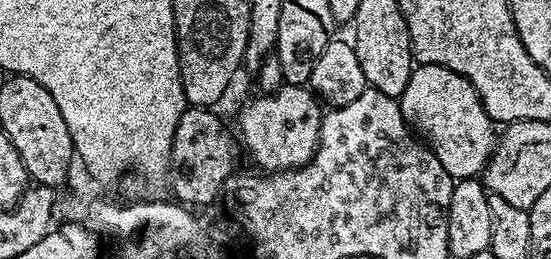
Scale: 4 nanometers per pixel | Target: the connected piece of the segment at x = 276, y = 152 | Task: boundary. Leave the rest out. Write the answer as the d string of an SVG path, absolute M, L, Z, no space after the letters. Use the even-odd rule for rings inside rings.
M284 84L274 93L257 95L237 113L240 144L261 171L284 171L306 165L317 150L323 105L312 89ZM241 132L241 137L240 133Z

